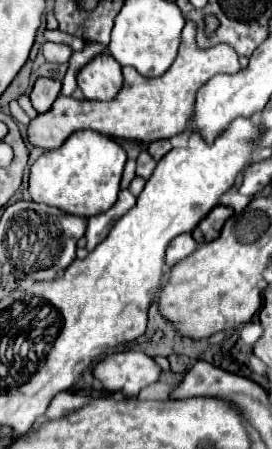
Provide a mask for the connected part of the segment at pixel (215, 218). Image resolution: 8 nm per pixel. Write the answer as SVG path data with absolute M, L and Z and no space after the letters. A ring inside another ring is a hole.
M217 205L215 209L211 209L211 213L209 213L209 215L199 223L199 227L195 227L195 231L193 231L193 239L197 241L197 245L203 245L203 243L213 241L213 239L221 233L225 221L227 221L231 215L233 215L233 209L231 209L231 207Z

